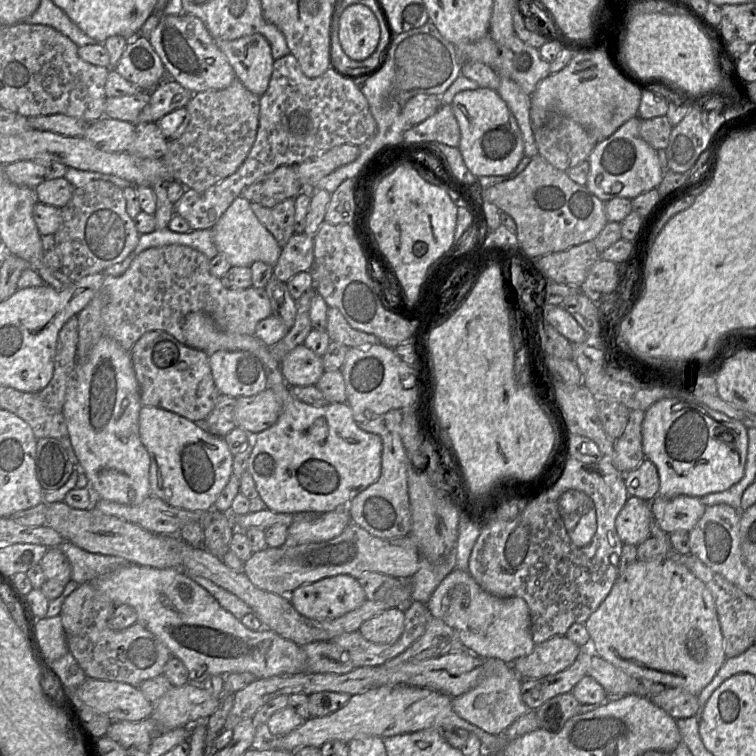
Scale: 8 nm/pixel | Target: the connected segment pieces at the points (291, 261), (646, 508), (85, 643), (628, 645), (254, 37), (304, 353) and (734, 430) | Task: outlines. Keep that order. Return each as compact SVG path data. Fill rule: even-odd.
M293 234L282 248L278 261L273 267L274 278L287 283L300 272L310 271L314 261L313 237Z
M629 496L616 517L615 527L623 544L638 546L650 536L650 502Z
M90 583L80 584L76 590L66 597L59 614L65 631L66 643L69 652L83 669L87 678L123 682L138 687L147 679L163 675L164 666L172 657L172 653L158 637L140 623L135 623L119 631L111 629L108 626L108 620L115 607L107 597L98 593Z
M670 558L652 562L637 561L626 568L626 570L618 576L606 599L585 622L585 627L594 643L596 655L611 663L627 675L638 680L648 680L663 684L666 687L681 688L695 696L698 696L712 681L727 659L724 650L724 638L711 592L705 584L694 576L685 566L671 560Z
M256 33L235 40L214 40L233 68L236 78L251 93L261 97L268 88L274 63L267 39Z
M303 344L286 354L280 364L289 386L315 385L325 372L322 357Z
M663 398L646 411L642 423L645 458L654 463L659 475L659 496L673 499L679 495L701 498L723 492L744 476L748 454L748 429L740 421L705 405L677 398ZM726 430L734 439L725 441L718 433Z

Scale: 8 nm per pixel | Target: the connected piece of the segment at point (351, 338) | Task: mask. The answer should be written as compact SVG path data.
M329 307L327 310L326 332L331 341L347 347L367 347L380 343L375 335L352 328L339 309L335 307Z

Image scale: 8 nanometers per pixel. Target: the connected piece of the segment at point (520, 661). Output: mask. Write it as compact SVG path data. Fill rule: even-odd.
M553 636L535 645L531 654L516 659L511 666L523 680L555 675L571 666L581 647L565 636Z

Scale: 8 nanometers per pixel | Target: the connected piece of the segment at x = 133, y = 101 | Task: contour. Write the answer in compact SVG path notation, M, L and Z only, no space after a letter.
M141 91L134 95L108 97L104 116L137 124L137 119L150 99L150 91Z

